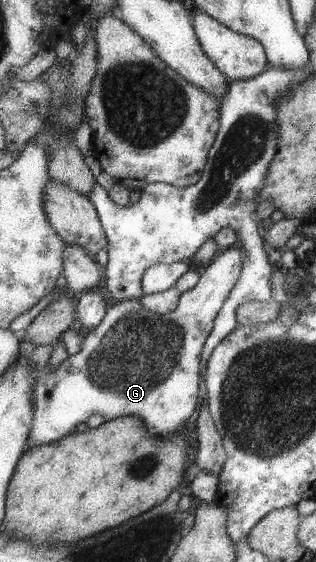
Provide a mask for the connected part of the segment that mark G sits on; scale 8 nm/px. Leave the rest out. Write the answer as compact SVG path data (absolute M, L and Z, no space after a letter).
M238 243L232 244L222 252L218 252L216 256L199 271L199 279L192 288L180 293L176 306L167 313L157 315L140 306L140 298L129 298L118 301L107 308L106 314L100 319L100 322L91 330L83 333L84 338L78 352L68 355L61 364L56 367L56 370L45 369L40 376L35 380L34 387L32 387L31 400L34 402L34 418L31 422L30 438L31 446L41 445L54 442L62 439L64 435L75 430L75 426L96 413L100 413L105 420L110 420L116 417L123 417L124 415L134 415L144 423L148 435L151 437L163 437L168 439L174 433L184 430L186 420L190 418L194 406L196 406L196 396L198 396L198 382L200 382L200 374L198 374L198 354L201 354L203 344L207 340L207 336L211 334L212 320L215 320L216 312L219 312L220 307L223 306L227 300L227 296L231 292L231 288L235 286L236 280L239 279L243 268L243 252Z

